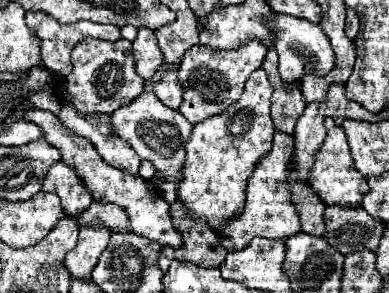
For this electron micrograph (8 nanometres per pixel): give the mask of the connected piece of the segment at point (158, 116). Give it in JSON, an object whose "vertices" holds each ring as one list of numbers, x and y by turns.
{"vertices":[[142,92,130,104,118,108,112,114,112,126,114,126,116,134,122,140,126,140,142,160,150,160,154,164,154,168,160,174,164,174,164,182,160,184,158,192,162,194,162,198,166,198,168,204,174,204,176,202,176,184,180,180,182,162,186,158,184,146,192,132,192,124,178,110,170,110,168,106,164,106,158,100,158,96,154,96,152,92]]}

